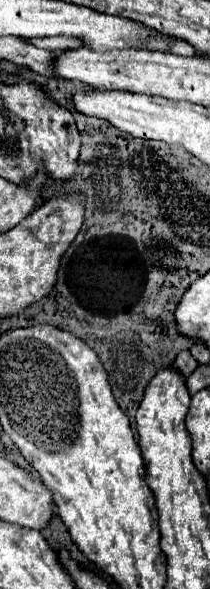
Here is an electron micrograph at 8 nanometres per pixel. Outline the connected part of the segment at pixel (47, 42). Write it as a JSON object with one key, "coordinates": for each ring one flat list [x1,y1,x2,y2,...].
{"coordinates":[[42,37,42,39,32,39,32,43,36,47,42,47,42,49,50,49,50,51,62,51,62,49,68,49,68,47,80,47,80,41,76,39,70,39,70,37]]}

